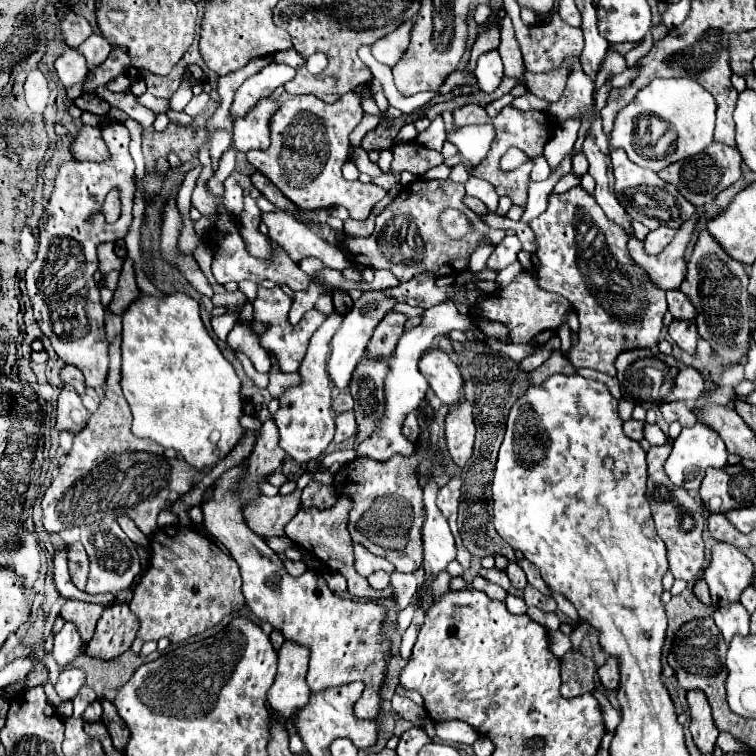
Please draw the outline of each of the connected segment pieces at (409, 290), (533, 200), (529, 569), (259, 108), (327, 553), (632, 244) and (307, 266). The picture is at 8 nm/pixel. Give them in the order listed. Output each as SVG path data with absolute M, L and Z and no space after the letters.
M431 272L417 274L409 282L401 282L397 288L385 290L385 294L391 294L399 302L407 302L411 306L421 306L421 308L431 308L443 302L443 298L447 298L447 290L437 290L435 276Z
M571 158L563 160L561 168L559 168L557 172L551 172L549 180L545 180L545 182L531 182L531 186L529 186L529 202L527 202L527 206L525 206L525 212L523 212L523 216L521 216L521 222L529 224L533 218L537 218L537 216L547 208L547 196L551 194L555 182L557 182L561 176L569 174L569 172L571 172Z
M521 558L521 560L515 560L523 570L525 570L525 574L527 574L527 580L529 580L529 584L531 586L535 586L537 590L541 590L543 594L549 594L549 588L547 588L547 584L543 582L543 578L539 576L539 570L529 562L529 560L525 560L525 558Z
M263 98L255 104L251 112L235 118L233 144L237 150L249 152L249 150L265 150L269 146L267 122L275 112L275 106L279 106L275 100Z
M339 496L339 500L335 502L335 506L325 508L325 510L317 510L317 508L307 508L307 510L299 510L295 514L295 518L287 524L285 528L285 536L289 540L293 540L299 548L303 548L305 552L309 552L311 556L315 556L317 560L321 560L329 570L339 572L347 578L347 592L353 598L365 598L365 600L375 600L375 598L391 598L391 586L387 590L373 590L369 586L369 582L359 576L353 568L353 542L351 536L347 532L347 514L351 510L351 500Z
M693 214L687 222L683 222L683 226L677 230L675 238L669 242L667 250L663 250L663 254L655 256L655 258L647 258L647 254L643 254L643 242L637 238L631 238L627 248L629 248L629 256L649 274L651 282L655 282L659 288L663 290L673 290L679 288L679 284L685 280L687 274L687 262L685 262L685 250L687 244L697 228L697 222L701 220L701 214Z
M303 258L303 260L299 262L299 268L301 268L305 274L313 276L315 272L319 272L319 270L323 268L323 262L319 262L319 260L315 260L315 258Z

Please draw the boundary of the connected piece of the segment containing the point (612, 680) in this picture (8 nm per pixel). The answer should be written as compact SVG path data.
M609 656L607 662L599 668L599 678L601 678L601 684L605 688L617 688L619 686L619 662L615 656Z

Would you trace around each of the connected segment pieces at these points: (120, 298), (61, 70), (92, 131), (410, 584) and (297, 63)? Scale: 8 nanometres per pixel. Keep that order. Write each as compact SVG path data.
M125 260L123 264L123 270L121 270L121 278L119 278L119 284L117 284L117 290L113 292L113 300L109 304L109 312L113 316L117 314L123 314L125 308L139 296L139 290L137 290L137 284L135 284L135 274L133 274L133 262L131 260Z
M65 48L65 52L55 60L55 70L65 88L81 82L89 72L85 64L85 56L75 48Z
M81 126L73 144L71 144L71 156L75 160L89 160L89 162L101 162L107 158L107 148L103 146L103 138L99 138L97 126Z
M393 572L391 574L391 586L395 590L395 594L393 594L395 608L397 608L397 612L401 612L411 604L413 596L417 592L417 586L419 586L419 576L417 574Z
M289 48L289 50L283 50L283 52L279 52L279 54L275 54L273 56L275 58L275 62L281 62L281 64L289 64L289 66L293 66L295 70L297 68L301 68L303 64L305 64L305 60L293 50L293 48Z

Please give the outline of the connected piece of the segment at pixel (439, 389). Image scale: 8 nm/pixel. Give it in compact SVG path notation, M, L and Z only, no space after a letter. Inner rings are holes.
M441 348L427 350L419 360L419 372L429 382L431 390L439 396L441 402L453 406L459 400L461 374L457 364Z

